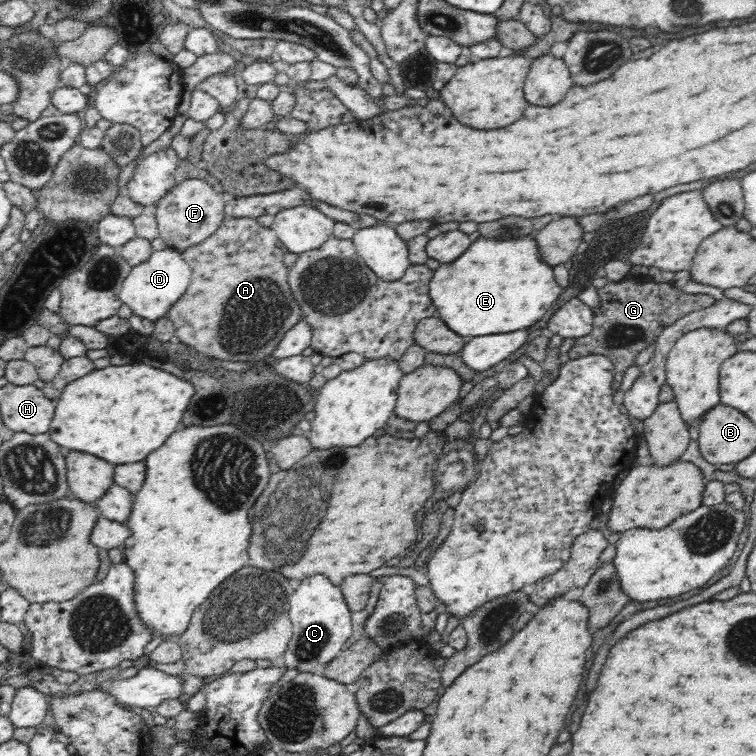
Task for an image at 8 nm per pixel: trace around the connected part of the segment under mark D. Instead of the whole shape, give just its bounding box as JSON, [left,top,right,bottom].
[119,248,192,323]

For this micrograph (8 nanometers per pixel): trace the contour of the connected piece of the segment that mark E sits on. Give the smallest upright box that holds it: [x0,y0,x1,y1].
[428,238,562,339]

